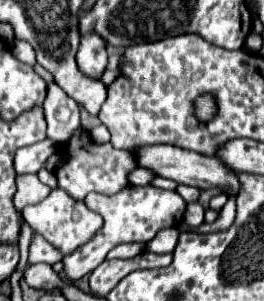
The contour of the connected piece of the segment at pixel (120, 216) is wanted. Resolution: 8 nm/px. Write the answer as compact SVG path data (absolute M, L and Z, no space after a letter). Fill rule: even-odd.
M128 186L120 190L114 196L104 196L104 194L88 194L84 198L84 204L98 212L104 218L104 226L100 232L84 246L80 246L72 256L64 256L64 272L70 280L78 280L86 274L90 274L96 266L100 266L106 260L106 254L122 242L150 242L162 228L170 226L180 226L182 224L182 214L184 214L184 198L178 192L172 190L162 190L154 186Z

